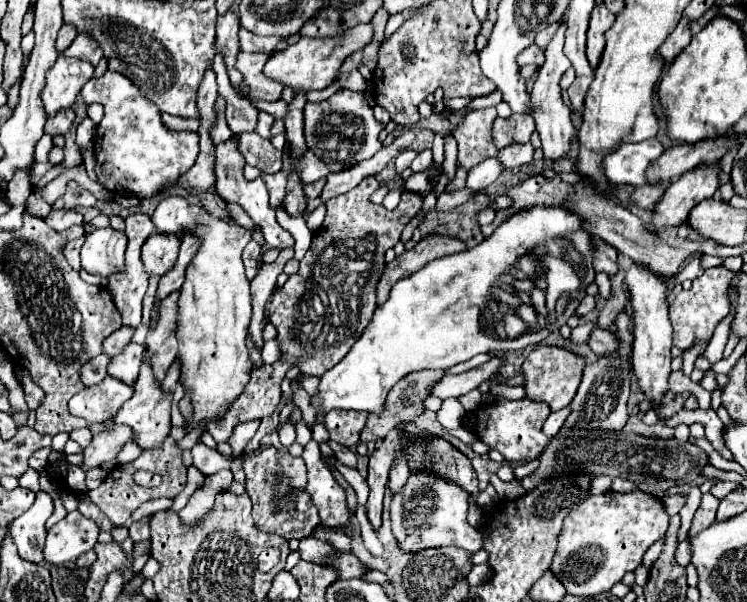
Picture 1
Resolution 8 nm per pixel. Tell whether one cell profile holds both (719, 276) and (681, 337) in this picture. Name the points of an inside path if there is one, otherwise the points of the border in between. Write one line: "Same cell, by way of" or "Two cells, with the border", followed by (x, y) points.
Same cell, by way of (694, 304)

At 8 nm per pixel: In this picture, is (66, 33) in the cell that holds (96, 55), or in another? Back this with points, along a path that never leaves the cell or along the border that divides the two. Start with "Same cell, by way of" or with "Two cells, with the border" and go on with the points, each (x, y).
Two cells, with the border (63, 54), (63, 52), (68, 47), (70, 47), (70, 45), (74, 42), (74, 39), (76, 39), (76, 37), (80, 33)

